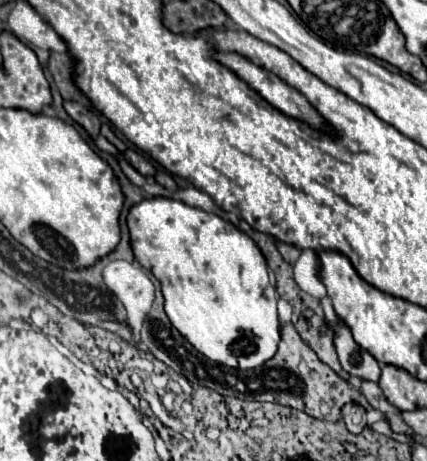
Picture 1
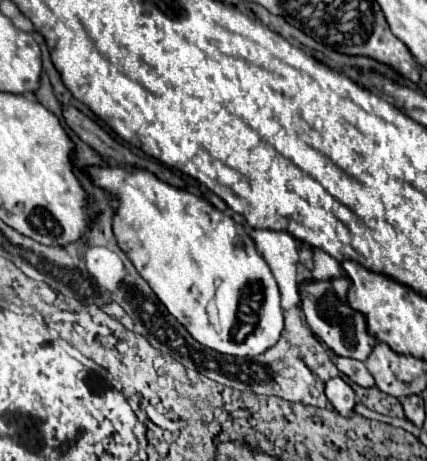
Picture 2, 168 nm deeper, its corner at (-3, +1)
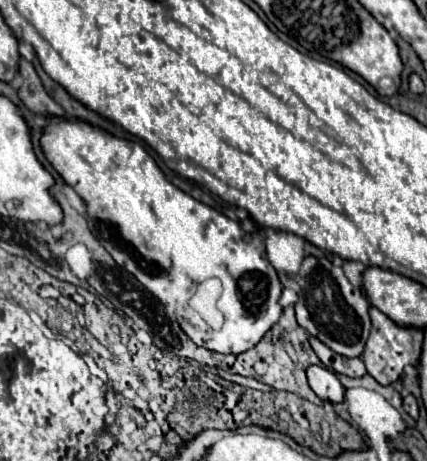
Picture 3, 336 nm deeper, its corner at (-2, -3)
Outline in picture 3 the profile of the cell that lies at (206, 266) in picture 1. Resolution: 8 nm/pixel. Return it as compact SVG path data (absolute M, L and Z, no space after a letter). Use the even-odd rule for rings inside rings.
M48 115L48 125L42 131L40 147L60 177L84 199L86 221L92 235L120 267L132 273L164 305L166 315L178 321L184 333L196 345L218 353L244 353L252 349L280 319L282 307L278 299L282 295L282 283L264 253L264 239L260 235L256 239L256 233L246 233L240 223L228 219L226 215L196 201L172 185L140 143L116 137L80 119ZM198 275L208 275L208 279L222 279L224 291L218 299L218 311L222 313L220 323L210 325L198 311L192 311L188 305L196 293L194 287L198 281L204 281Z

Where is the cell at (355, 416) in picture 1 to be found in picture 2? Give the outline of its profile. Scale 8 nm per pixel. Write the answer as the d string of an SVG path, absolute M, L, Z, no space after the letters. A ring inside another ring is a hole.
M331 379L325 387L325 393L327 393L327 399L333 403L335 411L341 413L343 417L351 417L353 415L353 409L355 409L355 393L353 389L343 381L343 379Z

